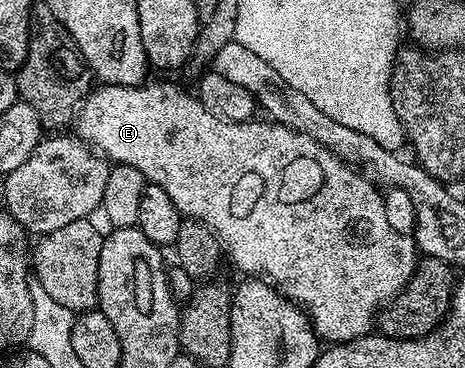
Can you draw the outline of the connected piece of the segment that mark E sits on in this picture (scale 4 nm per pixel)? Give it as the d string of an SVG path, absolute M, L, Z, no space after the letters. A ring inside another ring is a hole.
M148 81L138 87L105 83L89 90L88 96L75 112L74 128L76 127L76 131L74 130L74 135L89 147L98 149L99 154L107 157L113 164L125 163L136 167L144 174L148 183L162 185L162 189L166 189L166 193L170 193L170 201L174 201L176 210L180 212L181 216L196 219L213 231L220 241L227 261L229 259L238 270L245 271L243 273L245 276L263 277L276 290L283 293L287 299L299 303L308 314L308 318L311 319L312 328L325 344L349 343L358 337L369 334L374 327L374 316L404 290L404 286L416 271L418 262L418 248L414 234L416 218L414 217L414 209L410 205L410 197L406 197L406 193L392 189L383 199L380 196L381 188L377 184L350 164L343 163L338 156L330 153L330 149L326 149L318 141L314 141L314 137L294 133L294 129L286 129L280 123L256 122L235 123L229 119L214 117L214 113L210 113L204 108L193 92L191 95L190 92L183 91L182 88L175 87L172 83L151 83Z

